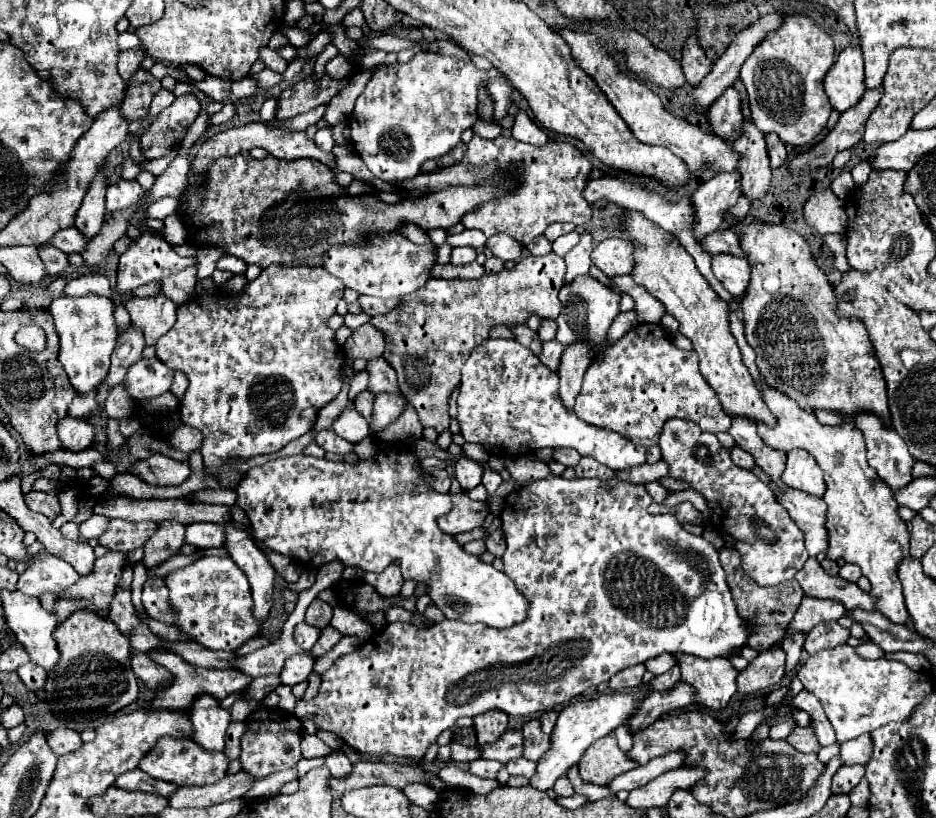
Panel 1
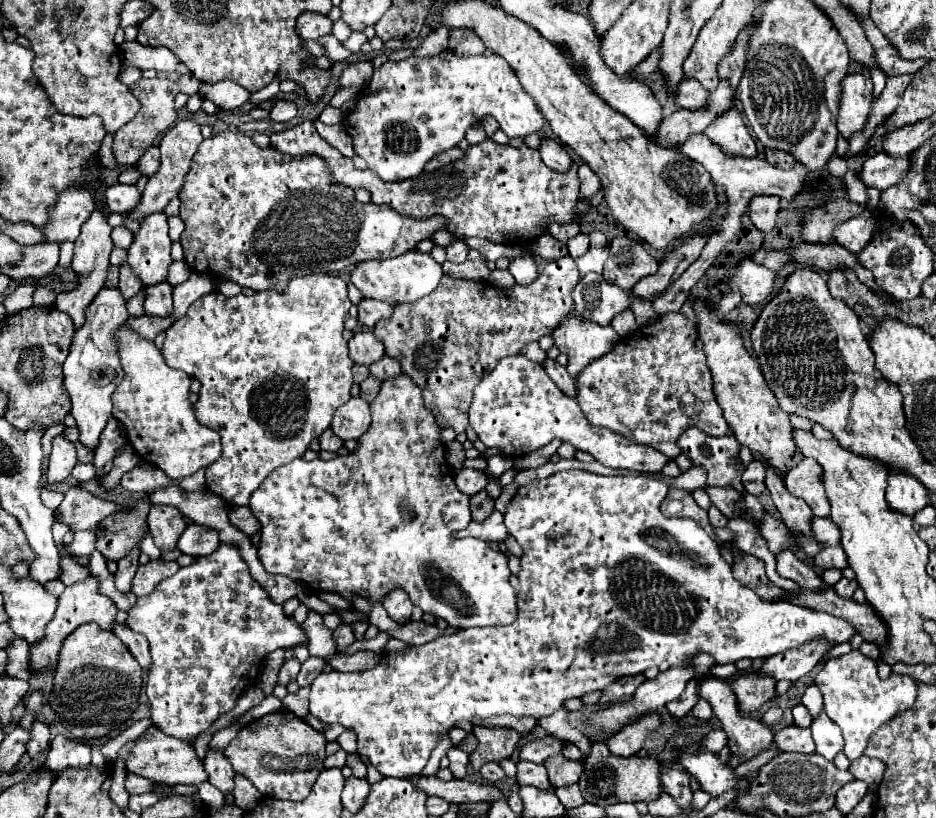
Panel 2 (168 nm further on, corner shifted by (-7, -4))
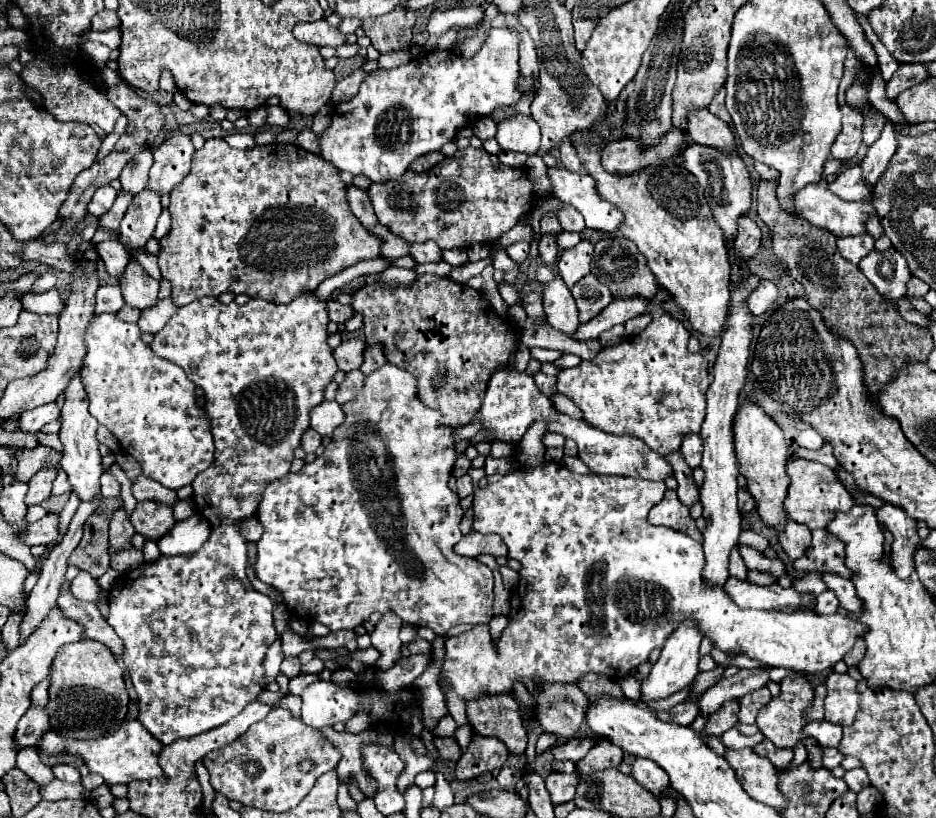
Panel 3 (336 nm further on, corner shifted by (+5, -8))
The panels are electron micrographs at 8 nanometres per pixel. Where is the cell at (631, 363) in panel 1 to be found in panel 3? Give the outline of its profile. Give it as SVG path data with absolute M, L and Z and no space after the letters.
M664 314L652 320L638 336L628 336L616 346L602 348L596 358L582 360L578 366L562 370L558 374L556 390L574 400L590 426L614 436L638 436L650 450L660 456L668 456L678 450L678 444L682 444L682 436L686 432L700 432L706 416L706 390L710 386L708 362L702 354L688 352L688 338L690 332L684 324Z

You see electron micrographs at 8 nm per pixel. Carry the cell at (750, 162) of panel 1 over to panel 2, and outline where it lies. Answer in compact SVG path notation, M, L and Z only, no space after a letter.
M754 196L748 206L748 216L760 232L768 232L774 228L778 210L780 210L778 196Z

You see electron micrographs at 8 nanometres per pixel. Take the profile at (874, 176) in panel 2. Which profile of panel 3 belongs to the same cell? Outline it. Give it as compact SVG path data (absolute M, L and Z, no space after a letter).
M854 164L844 172L840 172L836 180L828 184L828 188L842 200L868 200L872 196L870 186L864 182L860 164Z

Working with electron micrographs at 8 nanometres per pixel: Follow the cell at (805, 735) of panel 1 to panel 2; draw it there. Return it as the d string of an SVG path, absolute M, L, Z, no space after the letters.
M798 726L782 728L774 736L774 742L780 748L780 752L804 752L804 754L814 752L814 740L810 736L810 728L798 728Z

